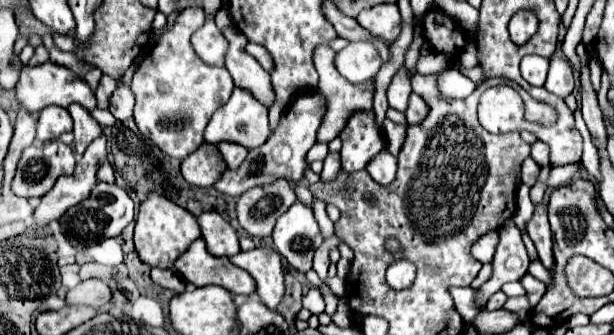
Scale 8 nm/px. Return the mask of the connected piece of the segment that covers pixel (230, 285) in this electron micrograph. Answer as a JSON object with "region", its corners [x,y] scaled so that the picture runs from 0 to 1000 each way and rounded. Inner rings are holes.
{"region":[[[319,713],[283,785],[283,803],[319,857],[336,851],[358,851],[375,875],[410,881],[417,851],[410,851],[410,827],[384,791],[375,785],[368,767],[349,767],[336,749],[332,713]]]}

